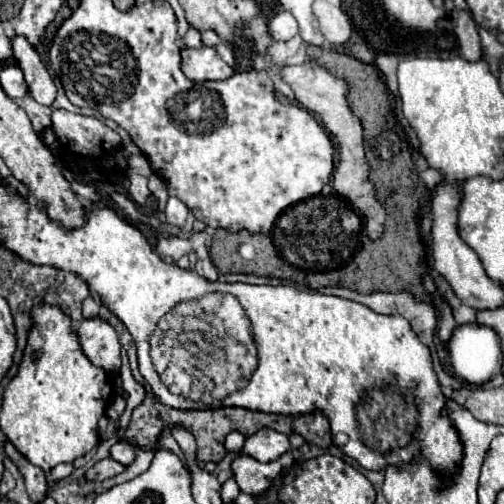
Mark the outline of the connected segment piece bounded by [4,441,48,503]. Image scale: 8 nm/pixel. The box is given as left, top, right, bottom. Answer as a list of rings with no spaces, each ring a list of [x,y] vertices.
[[[10,441],[4,443],[4,451],[6,451],[6,455],[12,459],[12,463],[20,469],[20,473],[24,475],[26,491],[28,491],[30,499],[36,501],[36,503],[40,503],[40,501],[46,497],[46,489],[48,489],[44,471],[42,471],[40,467],[32,465],[24,455],[20,455],[20,453],[16,451],[16,447],[14,447]]]

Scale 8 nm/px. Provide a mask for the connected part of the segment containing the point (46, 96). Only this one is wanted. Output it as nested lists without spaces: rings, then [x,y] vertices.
[[[16,35],[16,37],[12,37],[12,53],[14,53],[14,59],[18,61],[18,65],[24,73],[30,95],[38,103],[50,105],[56,97],[56,87],[54,87],[54,81],[52,81],[50,73],[42,65],[36,49],[28,43],[26,37]]]

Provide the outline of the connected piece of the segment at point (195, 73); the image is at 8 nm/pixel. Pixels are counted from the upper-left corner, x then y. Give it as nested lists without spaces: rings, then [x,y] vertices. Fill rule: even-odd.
[[[198,47],[198,49],[182,49],[182,73],[196,83],[212,81],[212,79],[226,79],[234,75],[234,69],[224,63],[214,47]]]

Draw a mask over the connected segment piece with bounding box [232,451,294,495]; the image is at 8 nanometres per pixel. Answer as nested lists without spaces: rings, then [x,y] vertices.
[[[292,451],[284,453],[282,459],[270,461],[270,463],[260,463],[260,461],[252,459],[250,455],[240,453],[232,461],[232,475],[234,475],[234,479],[236,479],[236,483],[238,483],[242,493],[246,493],[246,495],[260,495],[280,475],[282,467],[284,465],[292,465],[292,463],[294,463]]]

